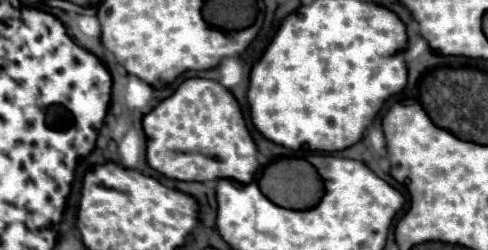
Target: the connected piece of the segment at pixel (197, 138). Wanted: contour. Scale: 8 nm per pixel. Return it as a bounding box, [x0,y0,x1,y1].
[142,79,258,183]

